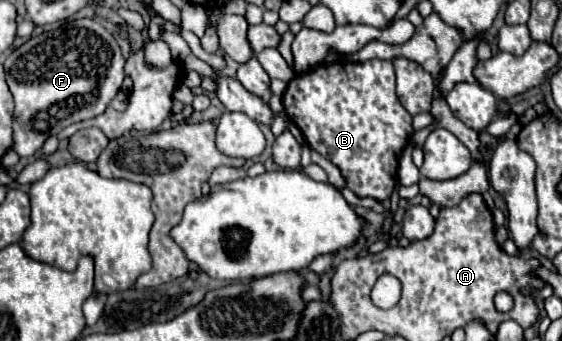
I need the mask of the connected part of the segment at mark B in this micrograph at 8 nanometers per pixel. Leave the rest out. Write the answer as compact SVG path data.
M367 60L367 62L335 62L319 64L305 74L297 74L283 94L283 106L287 116L301 128L307 144L331 160L341 172L347 186L359 198L375 198L379 202L389 200L397 186L397 164L405 144L413 134L413 116L401 106L395 94L393 62L389 60Z

